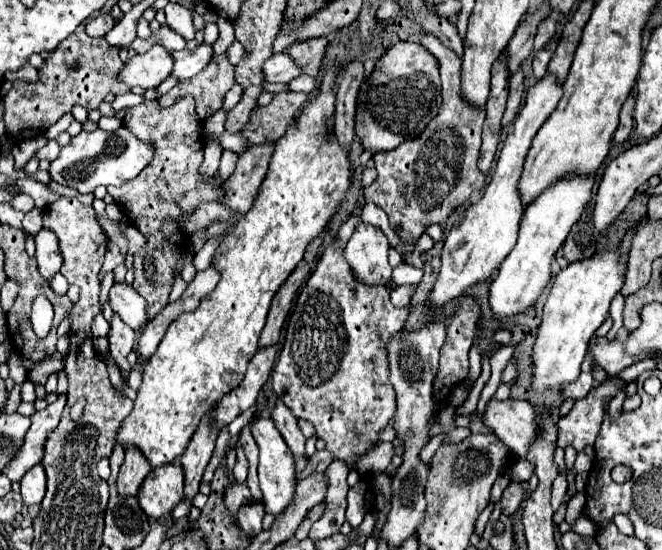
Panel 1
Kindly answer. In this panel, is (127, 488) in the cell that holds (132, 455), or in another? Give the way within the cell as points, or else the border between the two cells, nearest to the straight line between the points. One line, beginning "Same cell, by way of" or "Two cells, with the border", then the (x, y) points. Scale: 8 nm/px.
Same cell, by way of (136, 479)

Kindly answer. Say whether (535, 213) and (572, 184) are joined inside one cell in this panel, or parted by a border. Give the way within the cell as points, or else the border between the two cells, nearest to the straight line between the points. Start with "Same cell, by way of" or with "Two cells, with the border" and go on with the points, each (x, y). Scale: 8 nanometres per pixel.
Same cell, by way of (556, 201)

